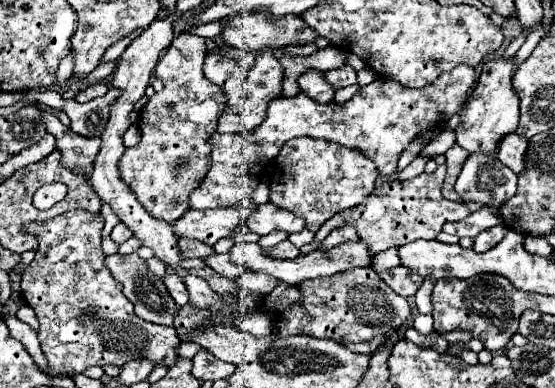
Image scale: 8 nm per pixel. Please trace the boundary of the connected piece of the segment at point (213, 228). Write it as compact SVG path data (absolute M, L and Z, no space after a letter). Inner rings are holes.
M254 203L246 207L218 207L208 211L188 209L174 223L174 237L196 239L200 243L214 245L218 239L228 237L254 209L256 209Z

